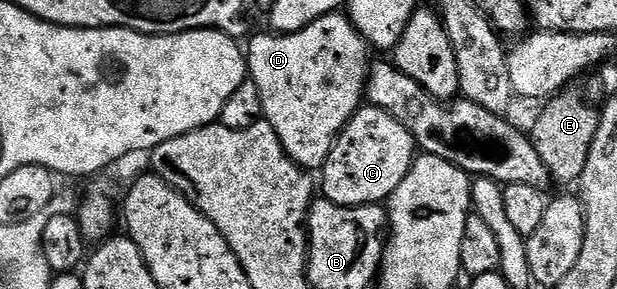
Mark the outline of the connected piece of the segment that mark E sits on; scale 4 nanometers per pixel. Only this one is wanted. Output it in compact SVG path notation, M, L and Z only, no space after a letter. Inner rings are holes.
M561 90L544 105L545 108L537 116L533 124L531 139L535 150L539 150L539 158L543 158L543 166L547 166L549 175L554 181L565 184L580 181L583 166L587 166L587 154L591 154L591 142L595 142L595 134L599 130L601 113L592 108L577 92Z

